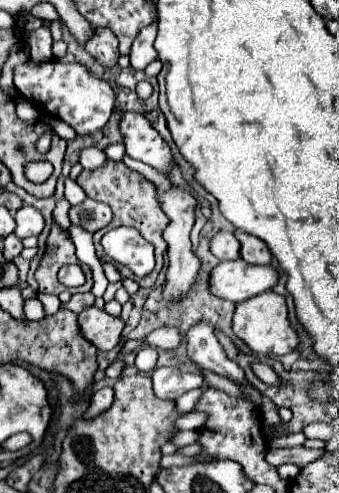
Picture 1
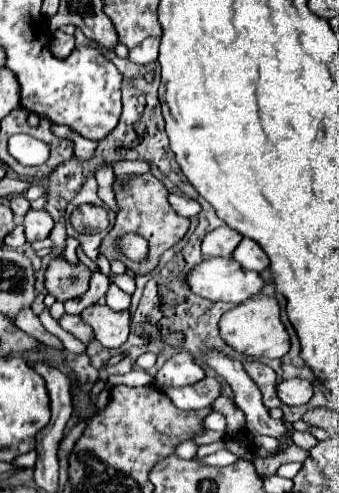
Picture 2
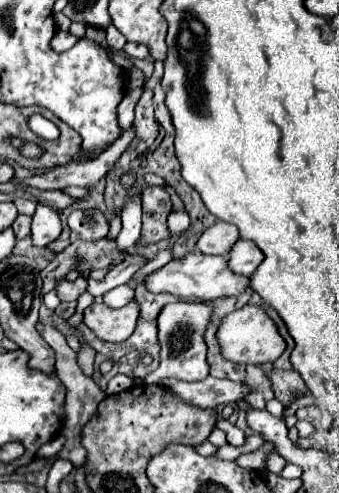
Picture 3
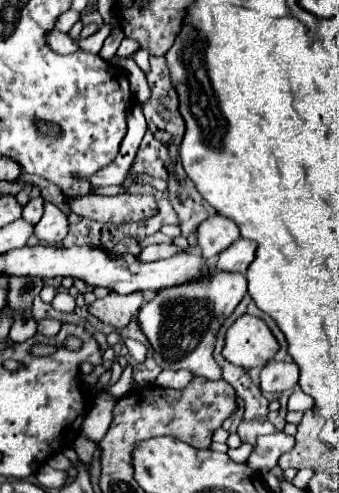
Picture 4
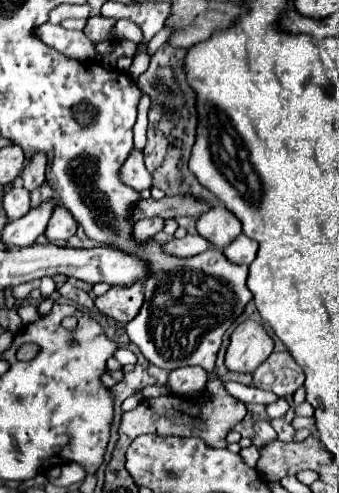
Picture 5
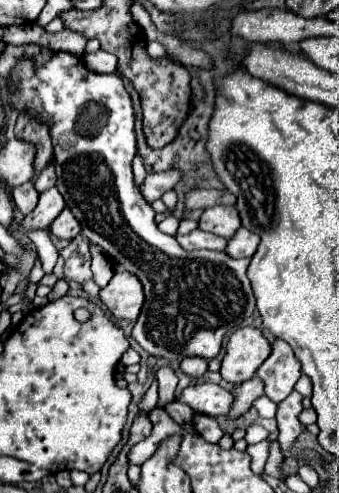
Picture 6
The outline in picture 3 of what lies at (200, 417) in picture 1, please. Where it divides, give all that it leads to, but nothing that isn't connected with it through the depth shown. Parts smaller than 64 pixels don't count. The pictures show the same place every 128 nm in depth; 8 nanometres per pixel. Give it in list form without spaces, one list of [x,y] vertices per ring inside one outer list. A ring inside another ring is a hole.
[[[218,420],[218,422],[216,422],[216,428],[220,428],[220,430],[226,432],[228,442],[230,442],[232,446],[242,446],[242,444],[246,442],[246,434],[244,434],[240,428],[236,428],[234,424],[230,424],[228,420]]]

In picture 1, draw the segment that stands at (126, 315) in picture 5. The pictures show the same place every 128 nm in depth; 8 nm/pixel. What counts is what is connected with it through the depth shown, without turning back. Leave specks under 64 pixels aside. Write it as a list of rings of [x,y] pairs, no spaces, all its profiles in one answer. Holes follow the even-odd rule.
[[[90,306],[78,314],[78,328],[80,334],[100,352],[110,352],[120,342],[124,322],[106,314],[104,310],[98,310],[96,306]]]

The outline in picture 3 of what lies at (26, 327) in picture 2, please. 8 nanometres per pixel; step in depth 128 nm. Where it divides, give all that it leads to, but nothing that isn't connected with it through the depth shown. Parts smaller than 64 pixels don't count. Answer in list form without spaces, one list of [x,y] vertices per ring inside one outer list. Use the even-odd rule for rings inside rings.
[[[40,322],[36,324],[36,330],[38,330],[40,336],[52,346],[52,350],[56,352],[56,374],[58,374],[60,382],[66,386],[66,406],[64,406],[66,418],[64,418],[64,428],[62,428],[62,432],[60,432],[60,434],[66,438],[66,444],[64,444],[64,448],[60,450],[58,456],[72,460],[72,464],[78,468],[78,466],[82,466],[84,460],[86,460],[86,450],[84,450],[84,446],[80,444],[82,428],[84,428],[84,424],[96,414],[96,408],[98,408],[100,400],[106,398],[106,394],[104,394],[104,390],[100,390],[100,388],[94,384],[92,378],[84,376],[84,372],[82,372],[80,366],[76,364],[76,352],[66,344],[66,336],[64,336],[62,332],[58,332],[58,330],[52,328],[52,326],[40,324]]]

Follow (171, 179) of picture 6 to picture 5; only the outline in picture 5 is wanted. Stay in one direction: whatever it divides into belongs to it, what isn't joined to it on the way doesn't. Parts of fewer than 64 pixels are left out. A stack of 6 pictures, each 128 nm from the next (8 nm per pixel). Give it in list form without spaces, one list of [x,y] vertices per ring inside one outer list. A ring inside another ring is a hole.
[[[140,150],[130,152],[130,156],[126,158],[126,162],[124,162],[124,166],[120,168],[118,174],[120,174],[120,180],[134,190],[152,188],[152,176],[144,168],[144,160],[142,160]]]

